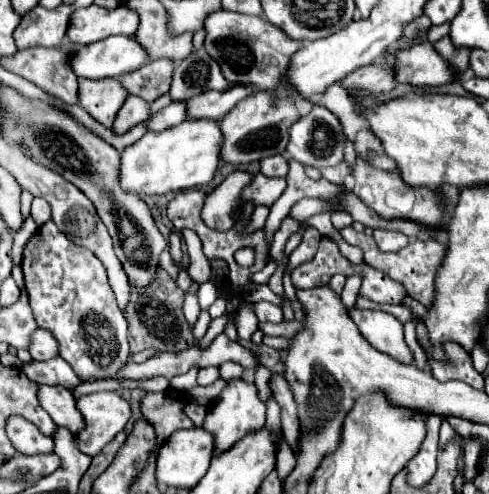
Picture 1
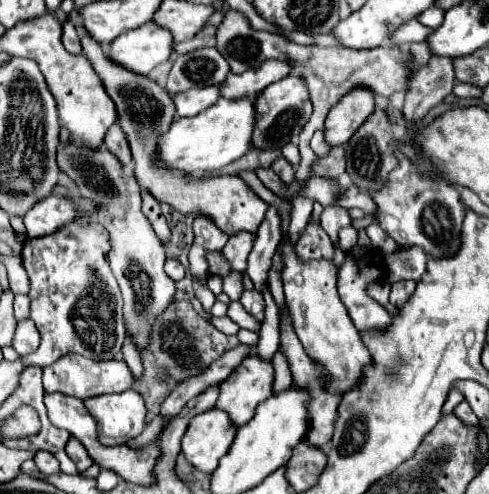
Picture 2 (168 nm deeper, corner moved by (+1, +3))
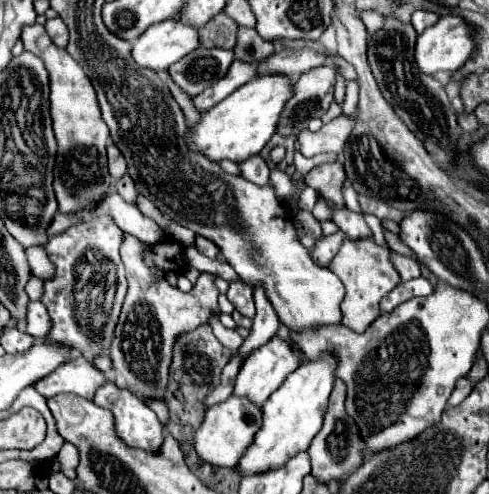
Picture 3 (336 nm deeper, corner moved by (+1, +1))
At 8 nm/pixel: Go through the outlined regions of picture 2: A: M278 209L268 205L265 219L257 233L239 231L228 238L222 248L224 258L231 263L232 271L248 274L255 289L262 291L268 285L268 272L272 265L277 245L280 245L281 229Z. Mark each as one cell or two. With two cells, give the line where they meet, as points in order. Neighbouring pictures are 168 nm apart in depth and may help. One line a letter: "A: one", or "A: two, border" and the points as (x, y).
A: two, border (256, 233), (247, 256), (245, 272)

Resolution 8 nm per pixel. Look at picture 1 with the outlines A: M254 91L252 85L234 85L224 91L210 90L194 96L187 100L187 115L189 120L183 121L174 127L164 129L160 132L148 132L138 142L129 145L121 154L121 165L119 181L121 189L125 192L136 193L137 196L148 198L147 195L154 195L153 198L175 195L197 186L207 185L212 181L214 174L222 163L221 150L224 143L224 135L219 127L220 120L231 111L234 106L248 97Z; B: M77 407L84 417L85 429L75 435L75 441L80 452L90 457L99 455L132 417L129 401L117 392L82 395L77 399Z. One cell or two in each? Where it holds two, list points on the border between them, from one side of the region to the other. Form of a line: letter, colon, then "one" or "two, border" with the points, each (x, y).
A: two, border (189, 120), (208, 118), (219, 121)
B: one

